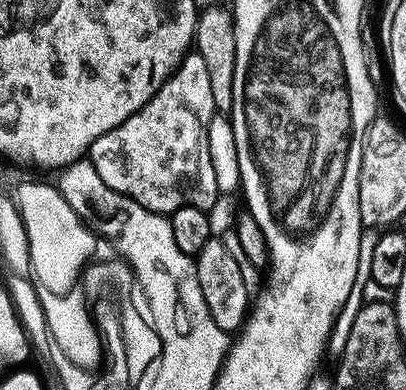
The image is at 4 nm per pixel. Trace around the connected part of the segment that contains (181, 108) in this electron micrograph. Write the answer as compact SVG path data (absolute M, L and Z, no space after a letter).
M188 53L165 85L140 110L133 112L129 120L117 124L117 128L105 132L105 136L91 145L89 160L93 168L97 168L97 176L101 176L101 180L105 180L113 192L129 196L141 204L141 208L151 210L154 214L169 216L182 206L214 211L215 201L221 198L221 192L217 188L217 176L213 176L207 133L211 118L216 112L213 87L209 85L205 60L201 60L199 54Z

